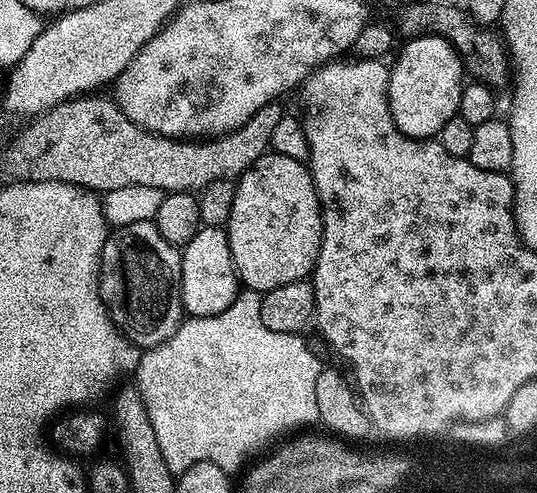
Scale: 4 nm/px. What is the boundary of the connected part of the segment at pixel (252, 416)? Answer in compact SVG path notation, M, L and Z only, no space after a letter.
M237 291L234 302L213 316L185 319L180 329L156 348L141 355L134 373L134 387L140 392L158 438L158 450L173 474L190 470L198 462L210 462L223 471L239 472L259 448L279 438L283 432L304 428L319 421L314 386L322 361L308 349L300 334L278 334L262 322L261 293Z

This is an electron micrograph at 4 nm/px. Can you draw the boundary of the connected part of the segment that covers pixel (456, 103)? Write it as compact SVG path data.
M418 37L405 44L404 49L399 49L396 65L393 63L390 68L388 109L396 128L407 136L419 140L439 137L442 126L460 111L460 95L466 80L461 55L442 37Z

